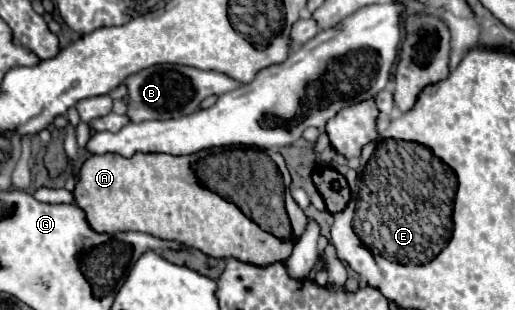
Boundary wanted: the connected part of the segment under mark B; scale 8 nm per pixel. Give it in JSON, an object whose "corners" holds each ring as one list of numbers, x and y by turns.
{"corners":[[180,64,150,66,138,74,128,76,124,84,128,86,128,118,132,122,168,120,168,118,188,116,198,110,200,102,206,96,212,96,212,94,220,96,240,86,240,82,230,78,228,74,214,72,214,70,200,70,192,66,180,66]]}

